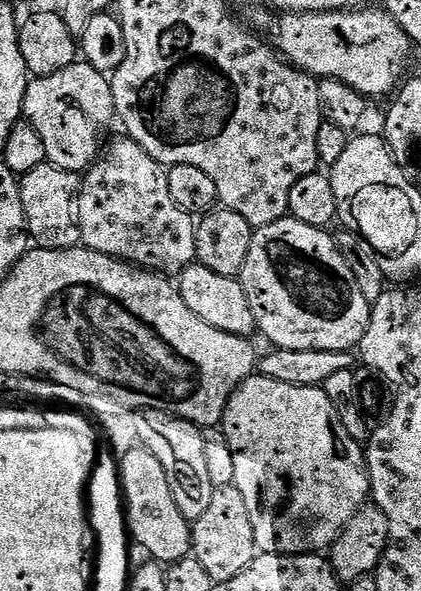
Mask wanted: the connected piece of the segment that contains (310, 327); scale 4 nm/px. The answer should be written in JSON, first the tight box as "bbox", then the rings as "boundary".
{"bbox":[240,216,371,352],"boundary":[[[289,216],[257,227],[254,231],[240,281],[252,310],[257,333],[262,333],[271,342],[271,347],[280,350],[350,352],[361,343],[370,323],[371,303],[368,298],[366,302],[365,296],[358,291],[345,256],[326,233],[321,226],[309,226]]]}

